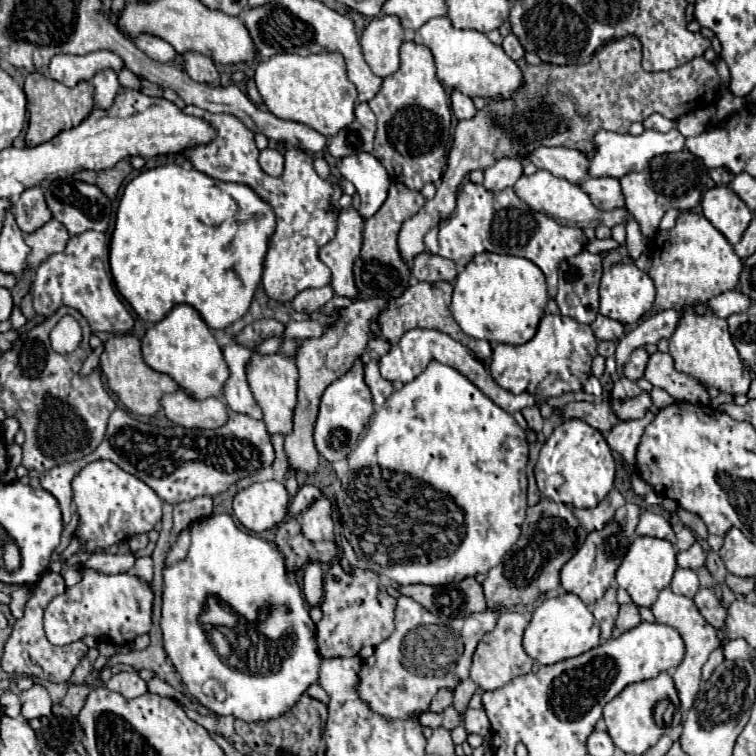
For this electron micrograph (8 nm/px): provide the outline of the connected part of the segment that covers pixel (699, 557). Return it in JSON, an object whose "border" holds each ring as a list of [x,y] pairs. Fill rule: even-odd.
{"border":[[[694,543],[690,549],[686,551],[680,551],[678,553],[678,567],[684,567],[684,569],[700,569],[706,561],[706,555],[702,551],[702,547],[698,543]]]}

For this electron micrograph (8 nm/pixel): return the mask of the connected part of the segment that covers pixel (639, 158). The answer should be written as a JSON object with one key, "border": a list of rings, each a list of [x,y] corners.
{"border":[[[646,129],[640,135],[618,135],[618,133],[610,133],[610,131],[600,131],[594,137],[598,149],[590,155],[590,177],[624,177],[628,173],[640,173],[644,171],[644,165],[648,165],[650,159],[654,159],[656,155],[664,155],[664,153],[678,153],[684,149],[684,137],[682,133],[678,133],[676,129],[668,131],[668,133],[660,133],[660,131],[652,131]]]}

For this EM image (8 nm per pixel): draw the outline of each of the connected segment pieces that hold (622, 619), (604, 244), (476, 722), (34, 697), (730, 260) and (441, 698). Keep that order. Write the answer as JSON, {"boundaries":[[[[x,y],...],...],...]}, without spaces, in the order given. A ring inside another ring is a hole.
{"boundaries":[[[[634,603],[620,605],[620,615],[618,615],[618,619],[616,619],[616,627],[614,627],[612,637],[620,637],[622,633],[626,633],[628,629],[636,627],[638,623],[642,623],[640,613],[638,613],[638,607],[636,607]]],[[[592,239],[588,241],[586,249],[590,253],[604,253],[604,251],[610,251],[610,249],[616,249],[620,244],[614,241],[614,239]]],[[[466,709],[464,727],[468,733],[478,733],[482,737],[490,735],[490,721],[488,721],[484,709]]],[[[34,685],[28,691],[22,691],[20,701],[22,701],[22,717],[26,721],[30,721],[34,717],[50,715],[52,701],[50,701],[48,691],[42,685]]],[[[694,211],[680,213],[676,225],[668,231],[658,233],[650,241],[648,249],[652,257],[648,275],[656,285],[656,311],[680,309],[694,305],[694,301],[706,301],[706,297],[714,297],[714,293],[734,289],[740,281],[742,261],[736,257],[732,245],[718,229],[710,225],[710,221]]],[[[440,689],[440,691],[436,693],[436,697],[432,699],[430,709],[432,709],[434,713],[440,713],[440,711],[444,711],[448,705],[452,705],[452,691],[450,691],[450,689]]]]}

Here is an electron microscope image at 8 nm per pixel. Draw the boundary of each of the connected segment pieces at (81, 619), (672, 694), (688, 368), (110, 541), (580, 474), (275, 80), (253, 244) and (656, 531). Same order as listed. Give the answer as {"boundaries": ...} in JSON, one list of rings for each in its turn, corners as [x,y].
{"boundaries":[[[[84,569],[82,581],[74,587],[68,587],[46,607],[46,637],[54,645],[66,645],[70,641],[84,639],[86,635],[94,635],[100,641],[110,641],[116,645],[128,645],[134,637],[150,631],[152,601],[154,595],[150,585],[138,581],[138,577],[132,573],[104,575],[92,569]]],[[[660,673],[650,681],[628,685],[620,695],[604,705],[604,721],[608,735],[618,749],[624,753],[644,753],[648,747],[656,745],[664,733],[680,725],[680,701],[674,689],[674,681],[670,681],[668,673]]],[[[686,313],[686,317],[682,317],[682,325],[678,325],[670,337],[670,355],[674,357],[674,367],[678,373],[686,373],[706,387],[714,387],[720,393],[730,393],[734,397],[748,393],[750,371],[730,339],[726,319],[694,317],[694,313]]],[[[94,461],[72,479],[74,503],[80,525],[74,535],[84,541],[88,553],[102,553],[106,547],[126,541],[136,533],[148,533],[162,517],[162,499],[140,479],[118,469],[112,461]]],[[[566,419],[554,429],[540,449],[536,463],[536,484],[541,494],[574,509],[596,507],[612,489],[616,463],[604,435],[578,419]]],[[[340,53],[324,55],[274,55],[256,67],[256,87],[270,109],[280,119],[304,123],[318,133],[332,137],[354,121],[356,85],[346,75],[346,63]]],[[[160,165],[136,175],[124,189],[110,241],[110,271],[120,295],[140,319],[158,323],[174,305],[188,303],[210,329],[226,329],[248,311],[262,277],[268,237],[274,233],[274,211],[244,183],[212,179],[196,169]]],[[[642,511],[640,523],[636,527],[636,535],[642,535],[642,537],[660,537],[660,539],[670,541],[672,545],[676,543],[676,537],[674,537],[674,531],[672,531],[670,523],[662,515],[656,515],[652,511]]]]}

